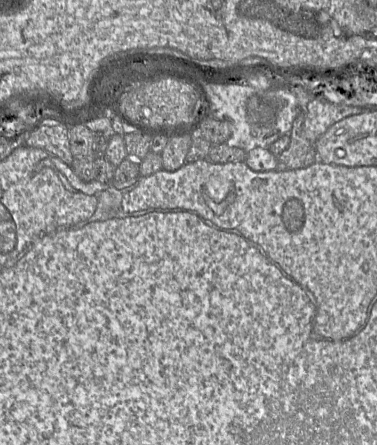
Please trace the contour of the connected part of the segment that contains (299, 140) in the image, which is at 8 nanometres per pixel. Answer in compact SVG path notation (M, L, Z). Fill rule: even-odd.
M305 112L298 114L293 122L289 133L289 146L277 157L276 171L305 168L318 160L314 143L307 140L303 135L304 114Z

